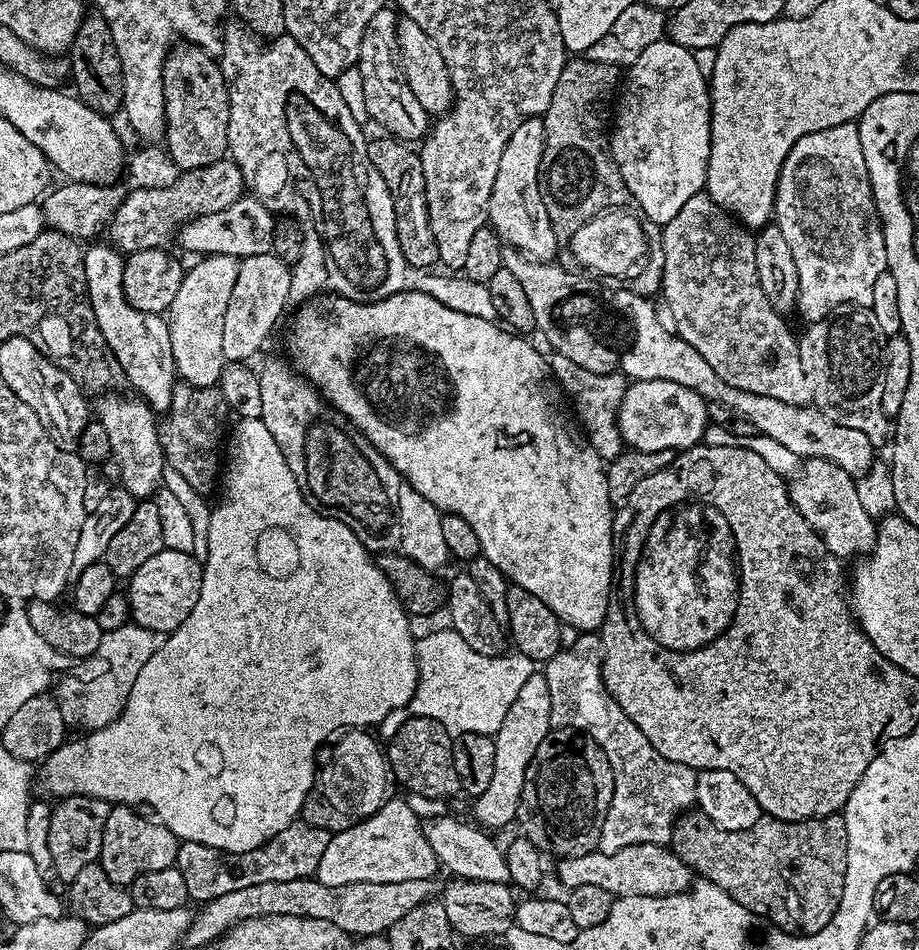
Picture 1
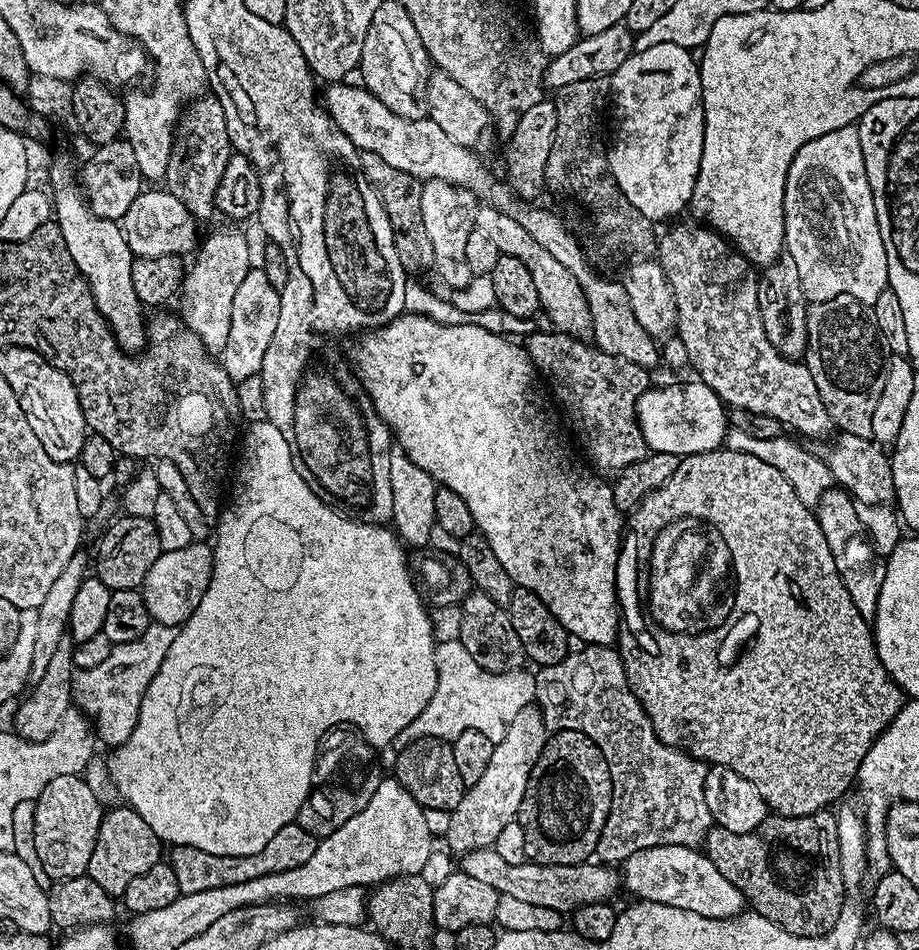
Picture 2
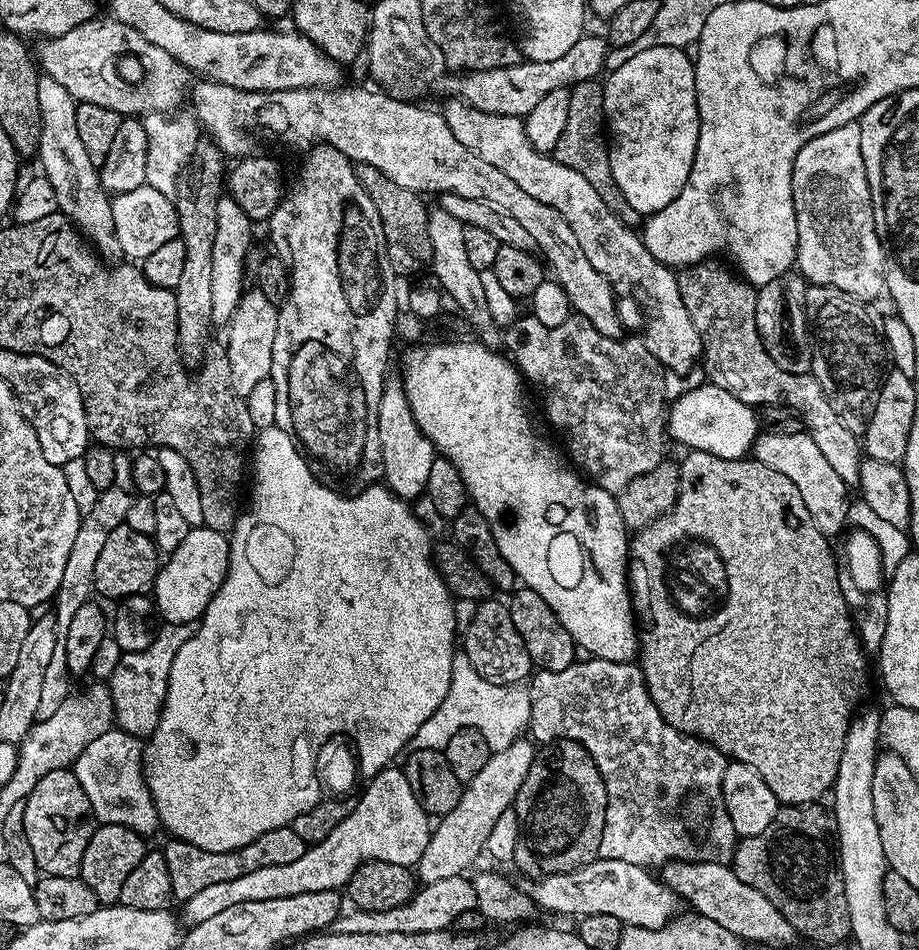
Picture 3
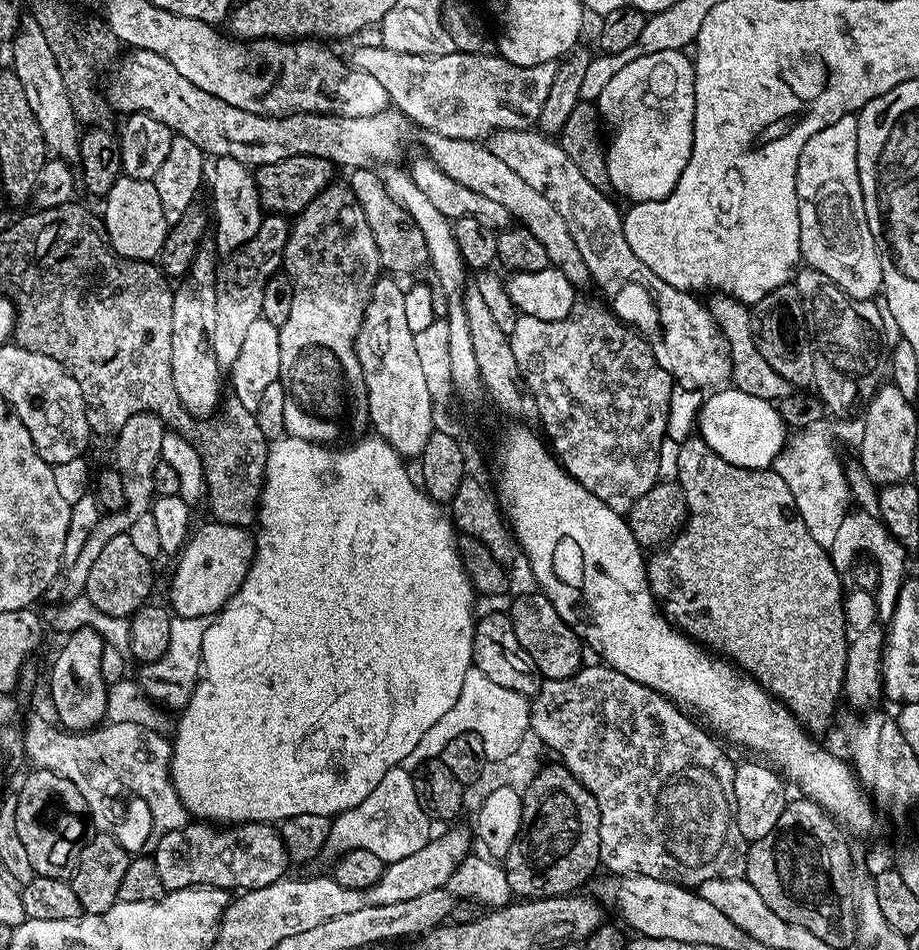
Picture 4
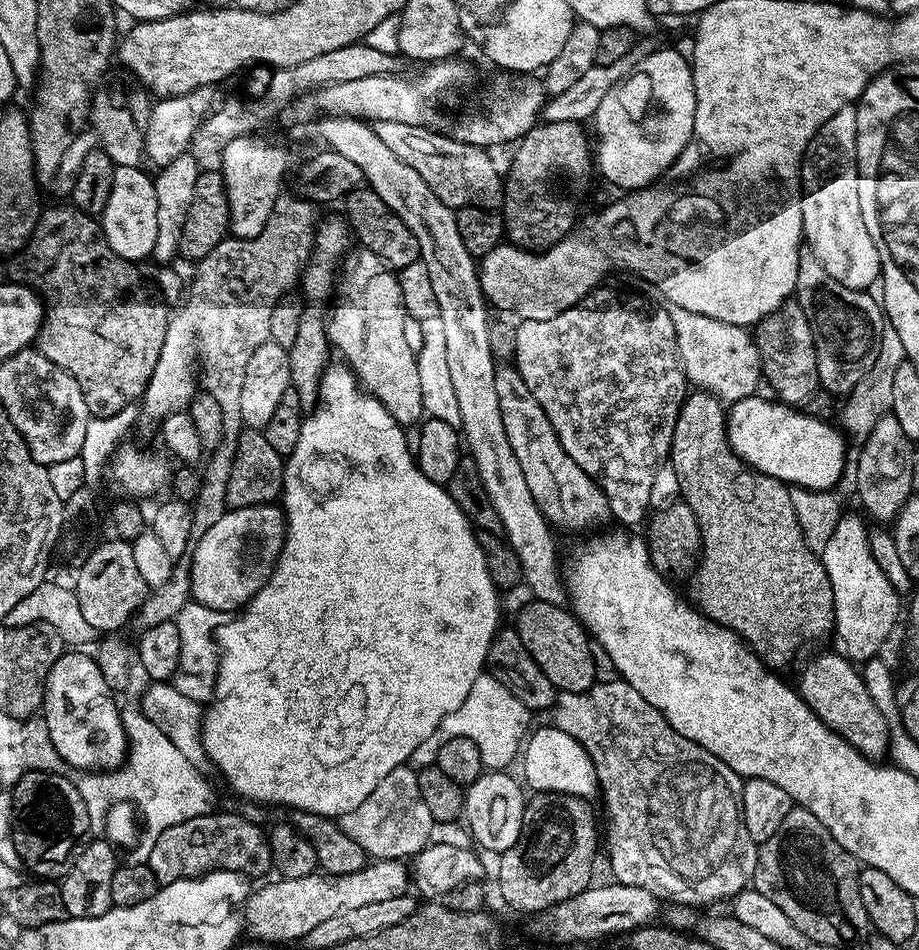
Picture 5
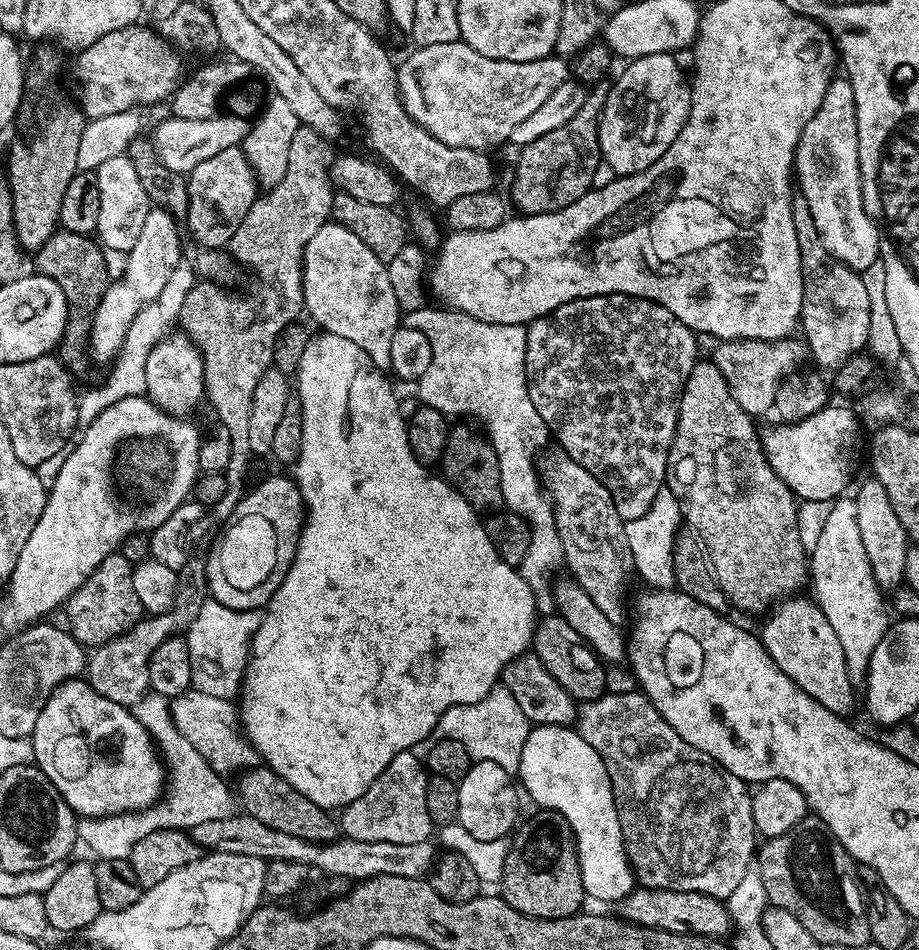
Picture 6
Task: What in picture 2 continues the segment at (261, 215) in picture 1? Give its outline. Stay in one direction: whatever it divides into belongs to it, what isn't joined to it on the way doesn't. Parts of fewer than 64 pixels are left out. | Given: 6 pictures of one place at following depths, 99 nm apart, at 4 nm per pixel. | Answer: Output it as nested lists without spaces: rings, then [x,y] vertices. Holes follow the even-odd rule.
[[[166,190],[160,192],[141,191],[134,202],[130,202],[130,210],[126,210],[122,221],[124,237],[130,246],[133,257],[158,258],[159,256],[183,257],[184,252],[195,253],[198,248],[196,227],[198,221],[195,216]]]

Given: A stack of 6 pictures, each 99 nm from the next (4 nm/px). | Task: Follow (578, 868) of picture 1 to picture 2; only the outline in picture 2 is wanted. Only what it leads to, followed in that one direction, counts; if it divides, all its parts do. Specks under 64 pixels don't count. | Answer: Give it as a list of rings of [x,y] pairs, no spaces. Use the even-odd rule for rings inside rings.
[[[687,844],[650,846],[646,850],[638,850],[638,854],[622,861],[622,884],[633,892],[636,900],[678,906],[678,910],[683,912],[694,910],[715,920],[733,919],[746,908],[738,886],[728,881],[703,851]]]

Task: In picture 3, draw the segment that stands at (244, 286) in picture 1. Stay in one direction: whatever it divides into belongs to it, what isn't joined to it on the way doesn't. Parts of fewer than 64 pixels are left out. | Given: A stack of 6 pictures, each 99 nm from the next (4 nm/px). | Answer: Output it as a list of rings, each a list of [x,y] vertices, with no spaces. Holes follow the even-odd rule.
[[[248,290],[240,297],[240,302],[227,325],[226,351],[230,358],[230,374],[234,382],[234,390],[238,390],[238,394],[242,397],[246,398],[250,390],[258,386],[258,382],[271,377],[274,334],[278,330],[279,313],[278,305],[266,298],[266,294],[257,290]]]

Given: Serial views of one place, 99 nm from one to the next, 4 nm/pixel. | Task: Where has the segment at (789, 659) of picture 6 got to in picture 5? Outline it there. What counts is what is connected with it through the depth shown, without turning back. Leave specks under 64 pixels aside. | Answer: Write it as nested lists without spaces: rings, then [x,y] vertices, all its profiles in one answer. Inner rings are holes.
[[[824,652],[816,656],[800,672],[798,683],[800,696],[812,707],[828,726],[839,736],[851,742],[859,752],[869,758],[880,758],[888,748],[888,723],[874,706],[870,690],[866,690],[863,675],[848,656],[836,652]]]

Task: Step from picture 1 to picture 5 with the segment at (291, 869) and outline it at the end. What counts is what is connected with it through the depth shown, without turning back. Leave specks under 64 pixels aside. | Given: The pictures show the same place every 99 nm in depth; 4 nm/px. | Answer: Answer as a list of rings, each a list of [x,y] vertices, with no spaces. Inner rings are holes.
[[[220,811],[178,822],[178,826],[170,826],[158,834],[146,857],[147,866],[154,874],[157,885],[199,878],[208,872],[221,870],[247,874],[249,877],[260,876],[272,868],[270,840],[265,833],[264,836],[260,833],[261,827],[246,820],[243,815],[235,816],[232,812]]]

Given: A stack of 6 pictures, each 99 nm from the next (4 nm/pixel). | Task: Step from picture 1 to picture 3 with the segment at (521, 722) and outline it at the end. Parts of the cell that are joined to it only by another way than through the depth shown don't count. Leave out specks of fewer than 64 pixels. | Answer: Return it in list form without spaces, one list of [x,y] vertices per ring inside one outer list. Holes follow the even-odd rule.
[[[531,739],[516,740],[506,750],[493,752],[472,780],[463,785],[463,792],[458,806],[445,816],[435,821],[428,837],[426,850],[422,850],[422,858],[414,866],[415,875],[421,885],[442,882],[442,878],[454,878],[465,875],[468,867],[487,849],[490,830],[507,808],[513,807],[516,795],[526,782],[526,774],[534,762],[538,748]]]

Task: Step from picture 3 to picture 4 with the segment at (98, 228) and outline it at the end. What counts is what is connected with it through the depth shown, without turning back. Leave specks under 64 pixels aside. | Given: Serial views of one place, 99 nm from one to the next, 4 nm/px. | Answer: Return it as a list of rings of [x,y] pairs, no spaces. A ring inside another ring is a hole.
[[[31,16],[19,21],[16,35],[10,42],[12,47],[11,71],[16,73],[18,82],[22,82],[22,91],[30,101],[30,110],[34,110],[34,118],[38,118],[38,126],[42,126],[42,138],[48,143],[48,151],[53,157],[75,161],[80,155],[80,134],[78,121],[66,90],[66,82],[62,82],[62,74],[56,65],[53,51],[46,41],[45,34],[38,22]]]

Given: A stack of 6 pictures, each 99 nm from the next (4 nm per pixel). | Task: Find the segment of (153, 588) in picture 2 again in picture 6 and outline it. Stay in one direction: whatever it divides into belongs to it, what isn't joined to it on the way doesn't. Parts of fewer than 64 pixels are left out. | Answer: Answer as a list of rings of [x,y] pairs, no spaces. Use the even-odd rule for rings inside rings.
[[[272,476],[264,480],[256,489],[245,494],[236,504],[233,516],[223,525],[224,533],[220,541],[209,550],[204,565],[207,576],[207,595],[222,606],[239,612],[260,610],[278,590],[284,580],[284,573],[292,565],[292,555],[296,553],[296,539],[300,536],[302,513],[306,505],[296,488],[295,479]]]

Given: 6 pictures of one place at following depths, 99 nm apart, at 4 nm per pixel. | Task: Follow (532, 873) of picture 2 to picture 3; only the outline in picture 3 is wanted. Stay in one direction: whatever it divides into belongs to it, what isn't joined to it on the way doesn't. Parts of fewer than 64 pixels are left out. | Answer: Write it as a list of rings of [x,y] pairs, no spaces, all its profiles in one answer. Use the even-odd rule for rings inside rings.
[[[596,859],[586,866],[573,872],[550,874],[536,879],[528,878],[523,881],[524,893],[536,903],[537,909],[557,912],[560,916],[579,918],[590,914],[611,914],[629,928],[666,928],[669,923],[677,919],[682,901],[664,885],[663,879],[652,877],[653,873],[642,866],[634,866],[634,862],[618,862],[617,860]]]

